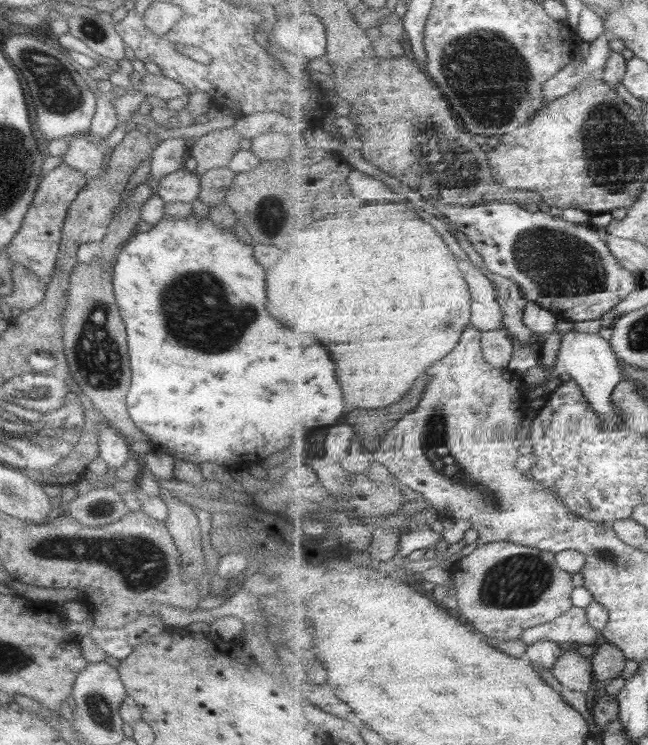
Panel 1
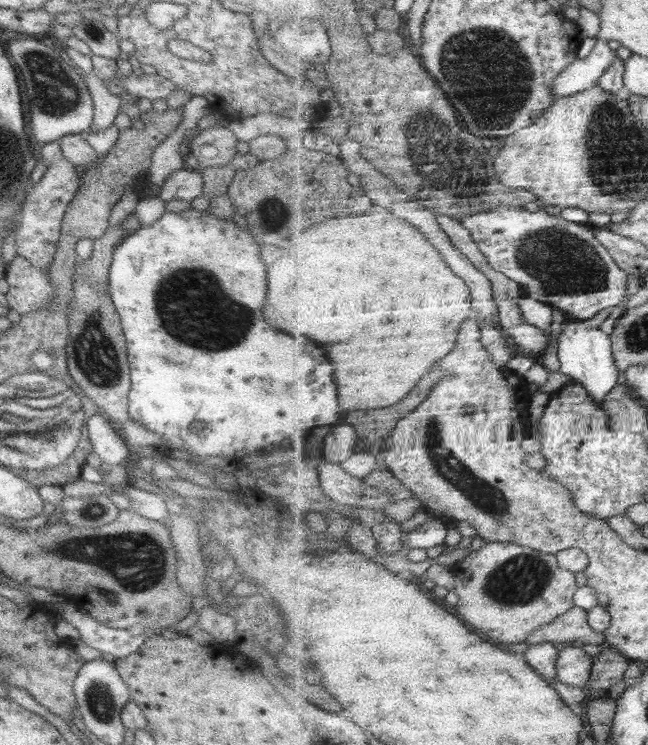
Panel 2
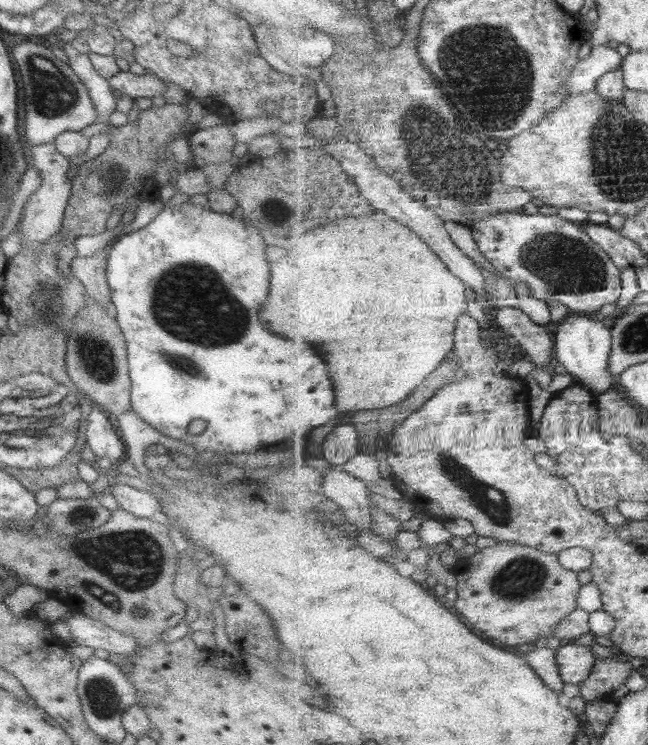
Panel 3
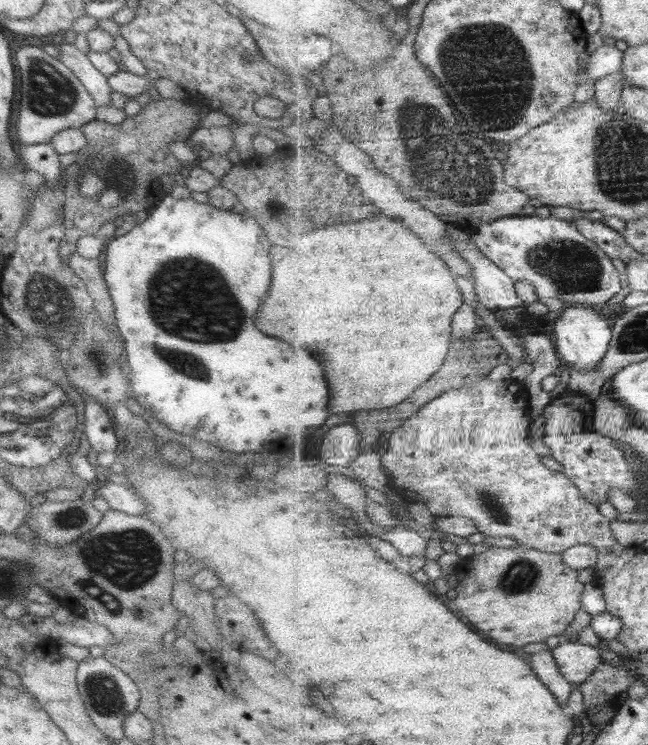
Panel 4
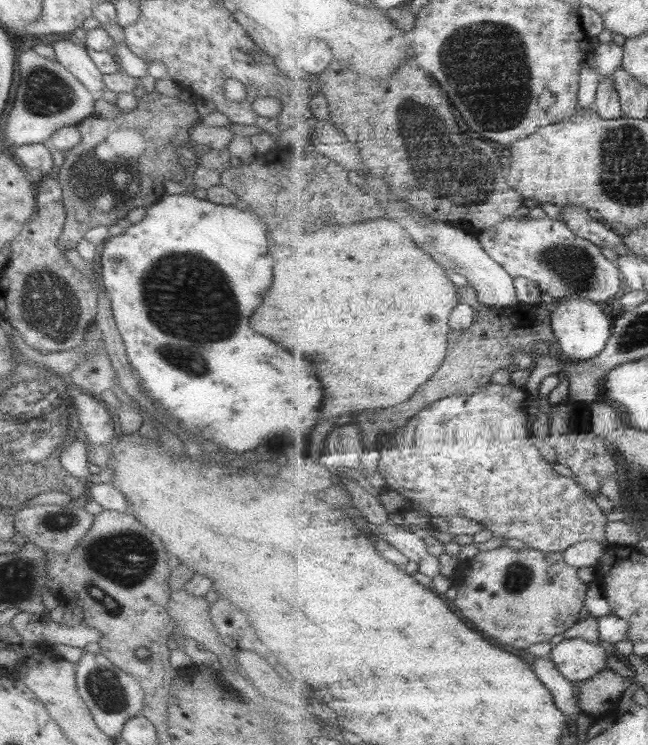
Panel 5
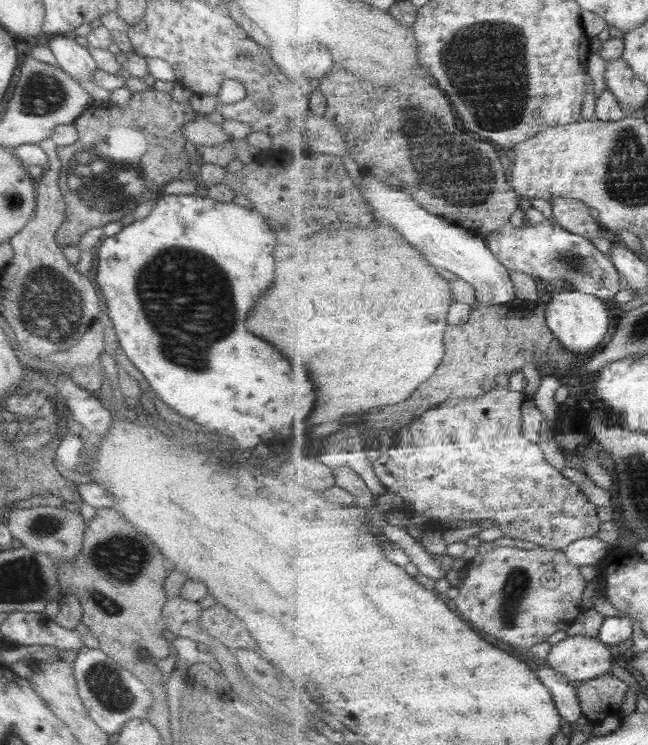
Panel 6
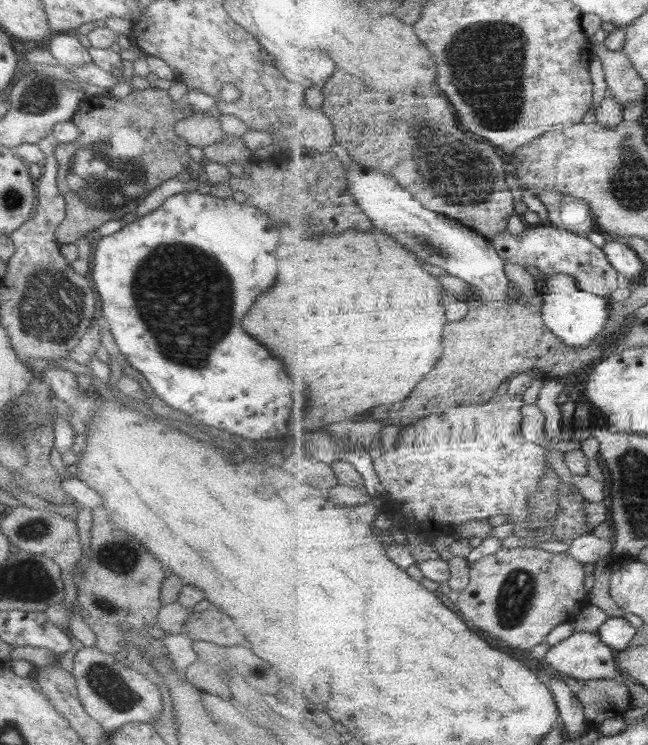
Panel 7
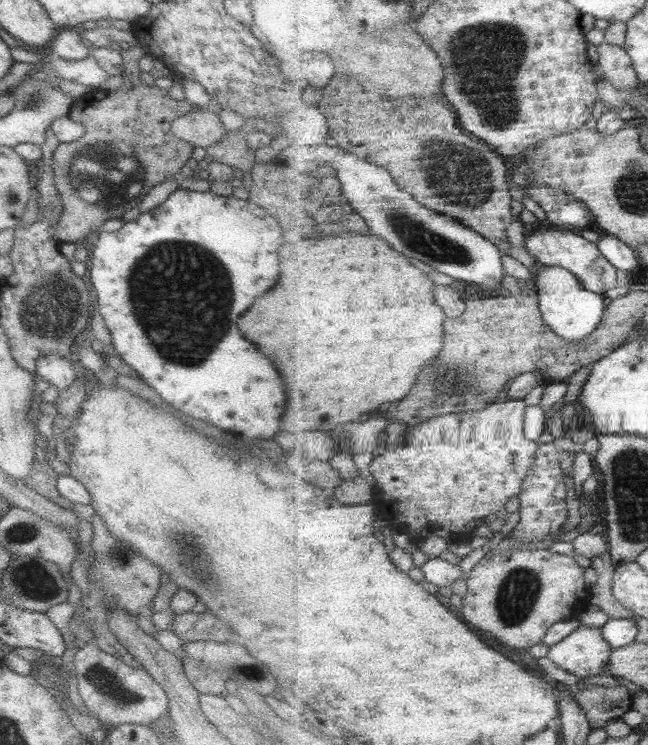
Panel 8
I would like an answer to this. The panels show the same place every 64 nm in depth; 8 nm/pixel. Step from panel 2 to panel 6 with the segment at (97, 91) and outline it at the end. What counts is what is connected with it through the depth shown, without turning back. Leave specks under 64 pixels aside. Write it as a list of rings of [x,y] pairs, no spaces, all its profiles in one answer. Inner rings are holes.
[[[65,36],[54,38],[48,47],[56,57],[57,67],[63,69],[70,77],[84,82],[93,82],[97,63],[87,48],[78,44],[76,40],[65,38]]]

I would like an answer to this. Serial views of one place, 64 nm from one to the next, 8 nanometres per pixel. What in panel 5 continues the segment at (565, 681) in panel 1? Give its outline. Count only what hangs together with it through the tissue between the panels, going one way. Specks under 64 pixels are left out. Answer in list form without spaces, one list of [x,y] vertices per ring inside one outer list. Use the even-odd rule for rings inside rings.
[[[572,638],[555,645],[552,658],[566,678],[589,681],[608,667],[612,648],[605,643],[595,644],[582,638]]]

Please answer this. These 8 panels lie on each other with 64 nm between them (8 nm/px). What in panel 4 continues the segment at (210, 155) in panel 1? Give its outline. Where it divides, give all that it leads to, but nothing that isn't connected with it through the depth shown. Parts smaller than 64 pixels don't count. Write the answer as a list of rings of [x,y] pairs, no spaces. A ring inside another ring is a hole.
[[[199,126],[191,135],[190,143],[197,153],[199,149],[205,149],[211,156],[227,154],[235,146],[234,134],[226,126],[220,126],[220,128]]]

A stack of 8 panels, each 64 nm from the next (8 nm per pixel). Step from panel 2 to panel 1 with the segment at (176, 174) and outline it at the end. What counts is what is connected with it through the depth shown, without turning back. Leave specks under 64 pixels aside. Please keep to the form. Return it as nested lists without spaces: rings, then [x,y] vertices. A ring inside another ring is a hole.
[[[184,168],[160,178],[160,184],[155,192],[165,204],[192,203],[200,196],[200,185],[200,176]]]

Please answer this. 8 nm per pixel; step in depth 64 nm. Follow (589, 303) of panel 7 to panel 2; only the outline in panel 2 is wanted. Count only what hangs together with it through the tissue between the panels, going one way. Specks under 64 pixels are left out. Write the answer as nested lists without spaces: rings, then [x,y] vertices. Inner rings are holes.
[[[567,319],[566,327],[559,337],[558,356],[561,361],[559,372],[571,376],[572,381],[589,390],[594,400],[602,408],[610,392],[621,382],[620,369],[613,347],[613,336],[598,327],[591,327],[582,320]]]

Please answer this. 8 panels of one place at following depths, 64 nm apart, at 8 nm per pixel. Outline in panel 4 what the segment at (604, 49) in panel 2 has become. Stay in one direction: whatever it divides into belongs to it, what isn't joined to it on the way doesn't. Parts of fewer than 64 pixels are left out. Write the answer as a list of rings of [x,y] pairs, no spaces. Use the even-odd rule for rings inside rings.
[[[602,45],[584,64],[586,70],[585,74],[581,75],[581,78],[586,76],[595,80],[601,79],[623,71],[625,52],[619,50],[616,45]]]

